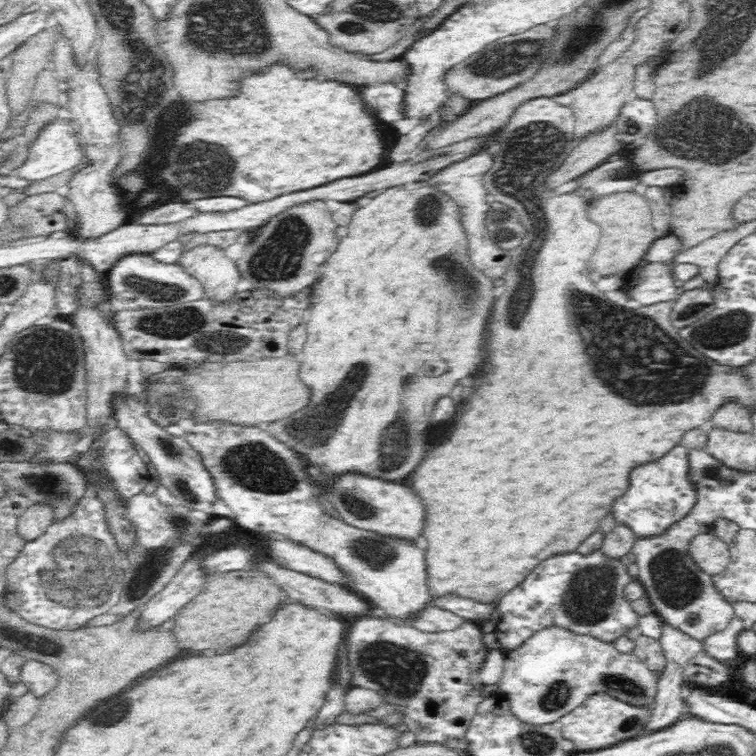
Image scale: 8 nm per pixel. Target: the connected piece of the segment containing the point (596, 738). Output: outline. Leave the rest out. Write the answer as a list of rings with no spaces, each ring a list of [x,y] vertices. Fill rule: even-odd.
[[[605,693],[594,694],[584,703],[572,709],[572,712],[561,716],[557,722],[562,737],[573,742],[574,750],[578,752],[594,751],[606,748],[628,738],[636,738],[644,732],[650,732],[646,728],[653,705],[626,703]]]

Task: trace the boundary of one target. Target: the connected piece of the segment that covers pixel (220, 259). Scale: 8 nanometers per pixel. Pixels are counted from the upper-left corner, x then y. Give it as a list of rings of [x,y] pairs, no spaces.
[[[202,244],[202,246],[196,246],[196,248],[184,249],[176,264],[188,270],[192,276],[201,281],[207,289],[208,298],[226,301],[235,294],[237,265],[226,256],[225,248]]]

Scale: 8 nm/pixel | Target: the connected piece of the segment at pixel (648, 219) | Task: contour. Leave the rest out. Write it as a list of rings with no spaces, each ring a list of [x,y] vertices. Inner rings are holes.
[[[621,191],[618,194],[612,194],[612,196],[602,196],[598,200],[592,200],[592,220],[596,220],[600,224],[601,238],[600,242],[588,263],[588,269],[597,271],[599,267],[602,267],[602,274],[614,274],[616,270],[622,270],[620,276],[626,276],[624,280],[628,280],[628,276],[634,274],[634,268],[638,262],[643,258],[646,250],[653,244],[659,235],[652,225],[652,210],[648,206],[648,200],[645,196],[638,196],[633,191]]]

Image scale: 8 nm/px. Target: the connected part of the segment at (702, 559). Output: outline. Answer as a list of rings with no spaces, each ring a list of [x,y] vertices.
[[[713,530],[695,536],[689,551],[692,558],[714,576],[726,569],[731,561],[730,544]]]

